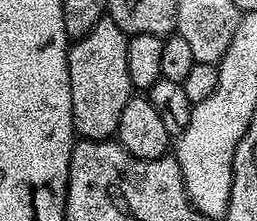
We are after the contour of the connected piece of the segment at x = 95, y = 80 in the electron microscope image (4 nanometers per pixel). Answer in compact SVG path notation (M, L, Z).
M103 16L101 20L93 25L93 29L84 37L77 37L68 46L68 74L70 75L70 99L72 100L72 128L77 138L85 141L107 141L115 138L116 128L118 127L118 118L122 116L122 110L132 96L134 90L130 83L130 71L126 68L126 47L128 46L129 34L123 33L118 27L118 23L111 21L108 16Z

